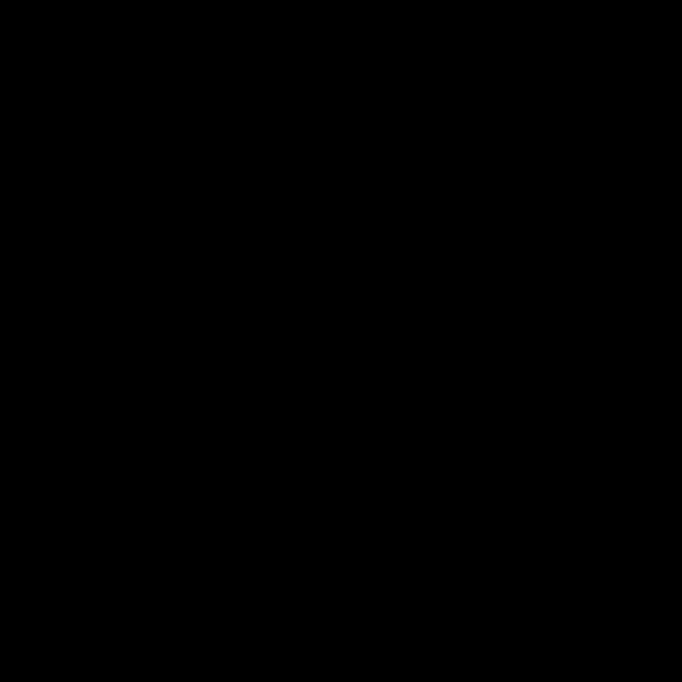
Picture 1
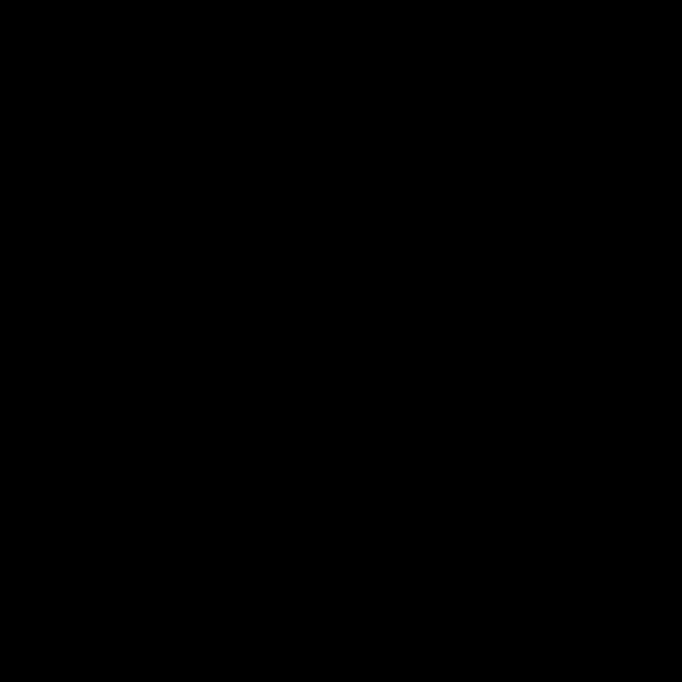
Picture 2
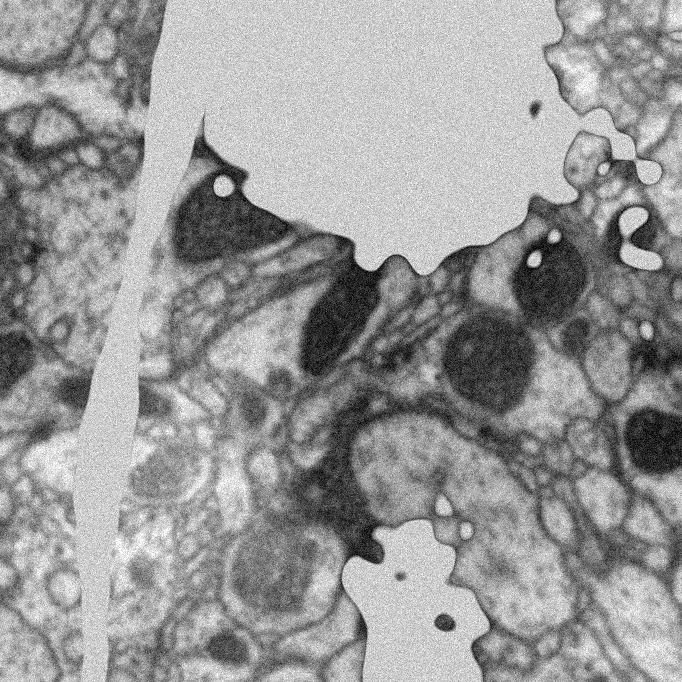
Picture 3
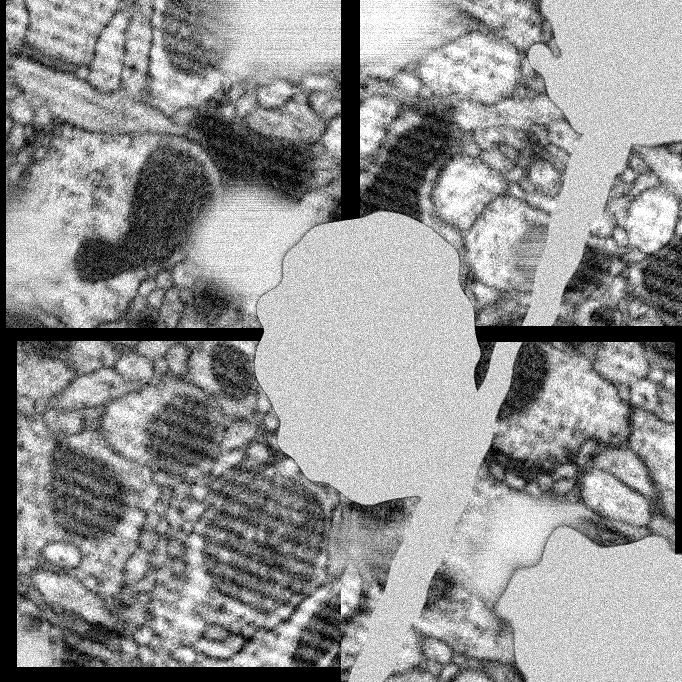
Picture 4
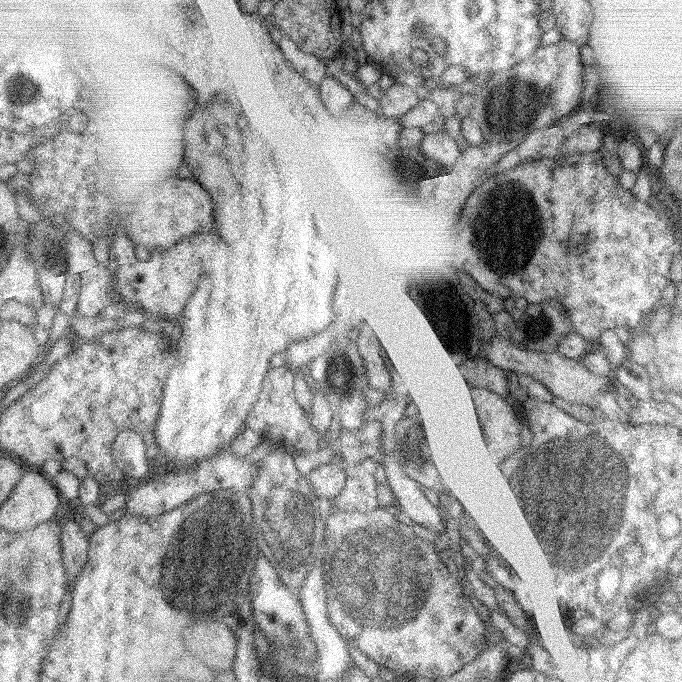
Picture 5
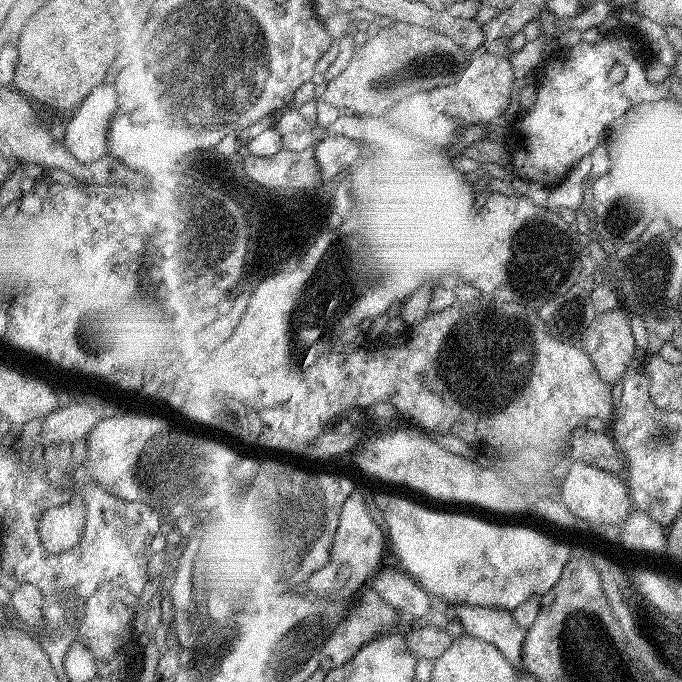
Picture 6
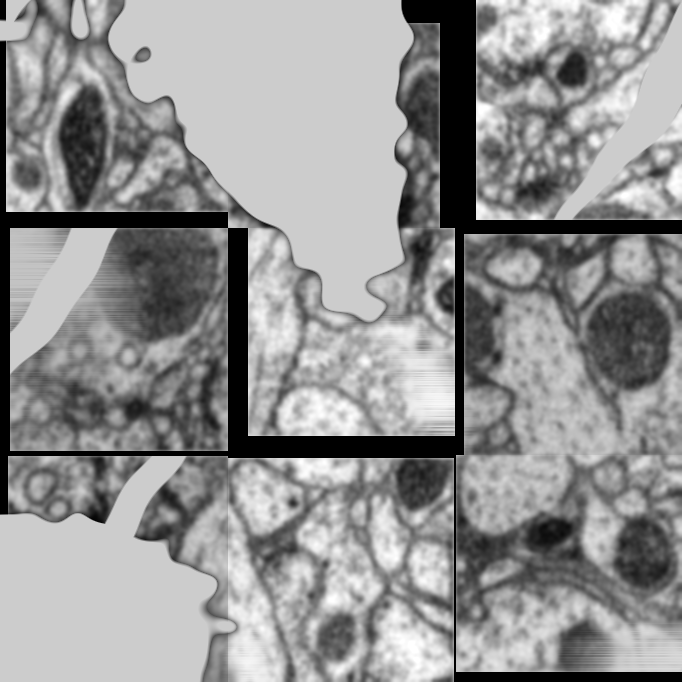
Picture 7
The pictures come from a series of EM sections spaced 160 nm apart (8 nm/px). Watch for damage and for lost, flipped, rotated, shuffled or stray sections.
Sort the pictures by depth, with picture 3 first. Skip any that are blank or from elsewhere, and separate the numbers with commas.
3, 6, 4, 5, 7

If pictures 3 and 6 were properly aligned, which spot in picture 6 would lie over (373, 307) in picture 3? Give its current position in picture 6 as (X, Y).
(357, 293)

